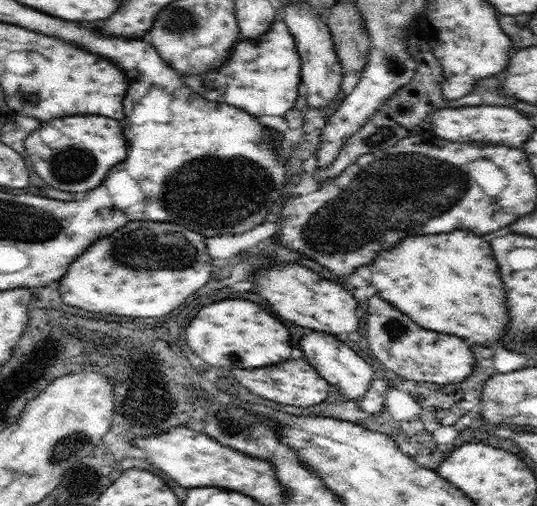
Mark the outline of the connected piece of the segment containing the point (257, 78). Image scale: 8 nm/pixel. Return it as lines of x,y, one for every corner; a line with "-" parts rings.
282,18
264,32
264,36
254,40
238,41
232,46
228,64
220,70
210,70
202,74
182,75
182,80
194,92
200,92
212,102
226,102
242,108
254,116
285,116
298,98
300,84
300,56
296,52
294,36

